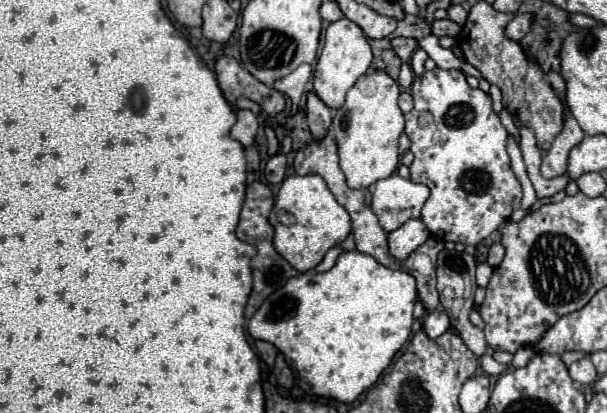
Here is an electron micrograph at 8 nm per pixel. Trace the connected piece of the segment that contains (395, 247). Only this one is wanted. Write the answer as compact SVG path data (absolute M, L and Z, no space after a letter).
M409 220L401 228L397 228L389 234L391 254L397 260L405 262L429 236L431 234L429 234L429 230L425 228L425 224L421 220Z

